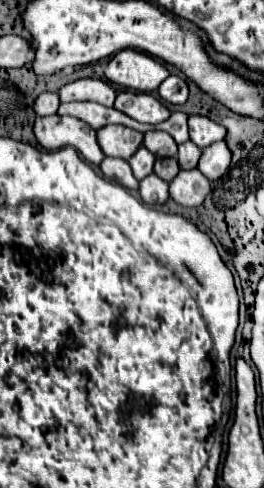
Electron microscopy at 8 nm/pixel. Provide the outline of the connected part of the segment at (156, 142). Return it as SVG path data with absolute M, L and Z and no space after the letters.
M146 132L144 142L142 142L156 158L174 158L176 156L176 142L172 140L170 134L166 132Z

